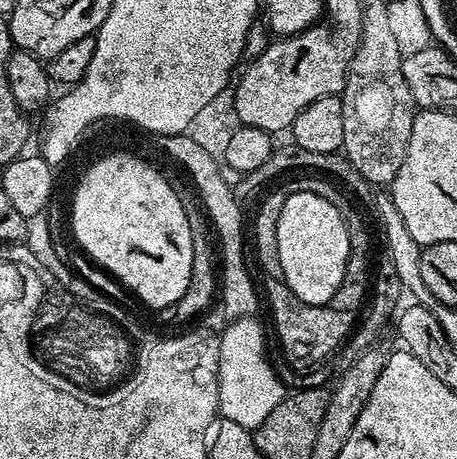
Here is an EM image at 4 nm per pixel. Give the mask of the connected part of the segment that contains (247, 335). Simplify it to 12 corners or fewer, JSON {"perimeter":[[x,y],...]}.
{"perimeter":[[257,317],[220,332],[219,415],[263,425],[287,388]]}

